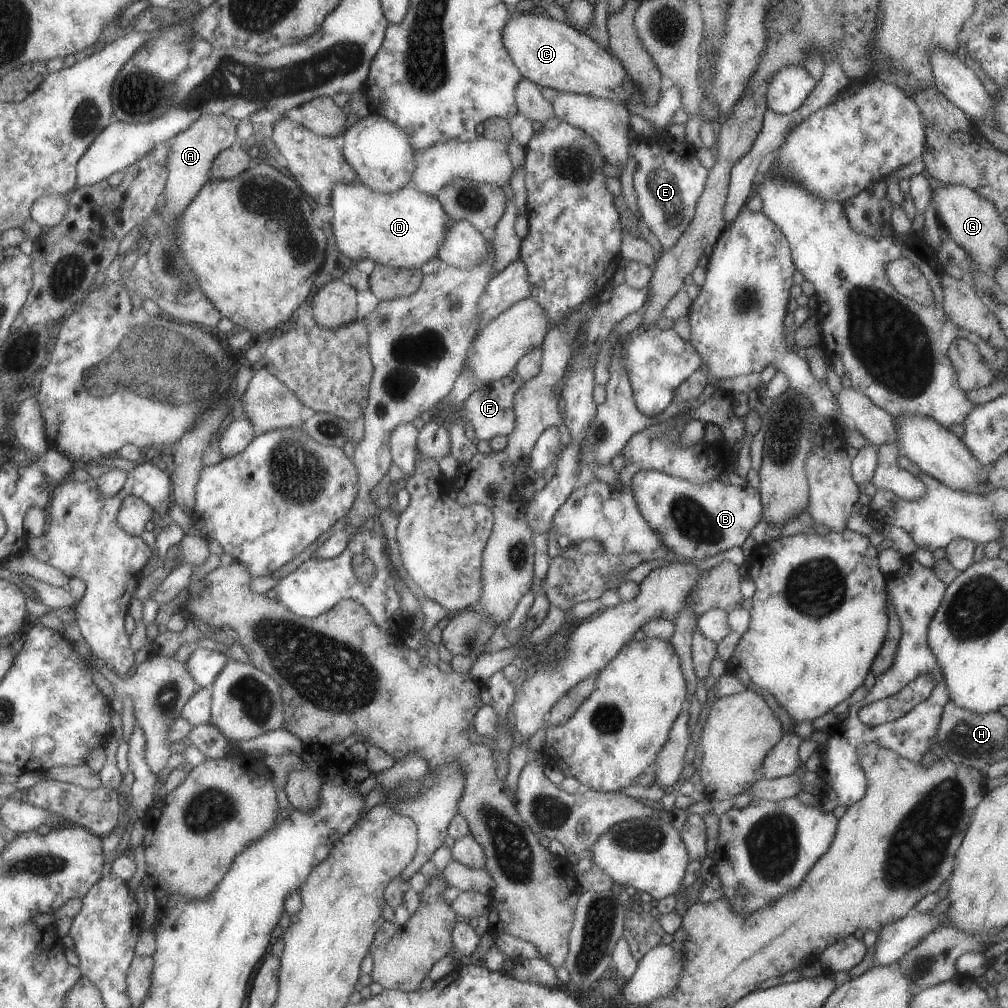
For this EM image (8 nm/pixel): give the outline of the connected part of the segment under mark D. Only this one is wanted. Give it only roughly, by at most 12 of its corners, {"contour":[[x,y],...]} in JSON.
{"contour":[[409,184],[330,194],[335,244],[354,264],[419,269],[451,222]]}

